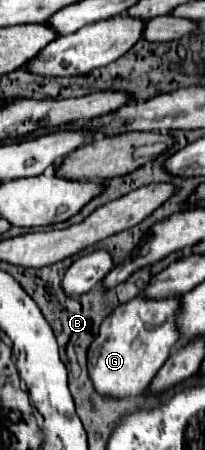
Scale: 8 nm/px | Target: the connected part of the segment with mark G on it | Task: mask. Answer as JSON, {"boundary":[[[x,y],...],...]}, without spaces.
{"boundary":[[[134,297],[132,301],[116,307],[104,319],[100,333],[88,349],[88,373],[94,389],[98,389],[104,397],[114,399],[140,395],[150,385],[178,341],[178,331],[174,327],[176,311],[178,297],[162,301]]]}

